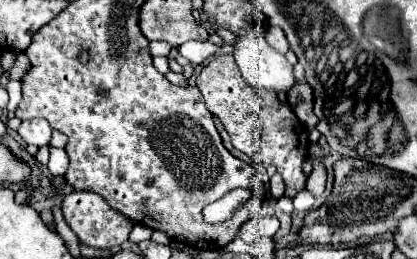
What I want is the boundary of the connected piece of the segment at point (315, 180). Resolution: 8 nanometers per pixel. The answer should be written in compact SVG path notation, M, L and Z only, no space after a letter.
M316 164L316 168L312 170L310 178L308 178L308 184L306 184L306 190L312 192L314 196L320 196L324 192L324 186L326 186L326 168Z

